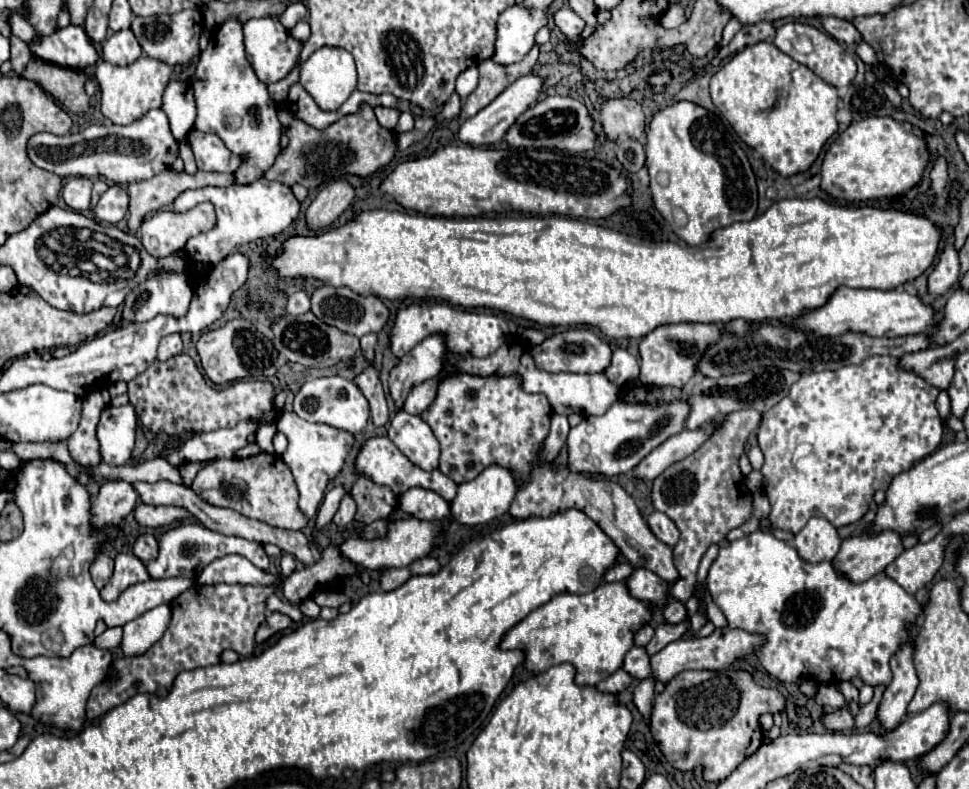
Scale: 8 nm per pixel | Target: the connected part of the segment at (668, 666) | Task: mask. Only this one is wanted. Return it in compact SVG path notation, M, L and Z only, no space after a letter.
M731 627L715 629L709 637L679 639L679 641L669 643L665 649L661 649L657 655L651 657L651 677L655 681L667 683L677 673L687 671L687 669L707 669L707 671L727 669L737 659L755 653L763 643L765 643L765 635L757 635L757 633L749 633L749 631L741 631L741 629L731 629Z

